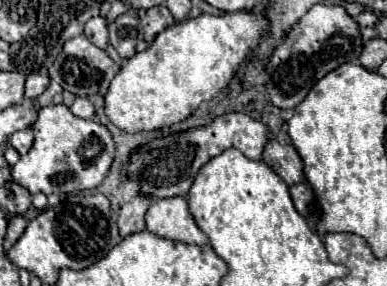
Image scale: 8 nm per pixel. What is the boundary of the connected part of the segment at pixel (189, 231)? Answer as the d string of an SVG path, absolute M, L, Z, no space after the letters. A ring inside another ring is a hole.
M171 196L159 198L145 216L147 230L177 242L187 244L207 244L209 238L201 232L197 222L193 220L187 204L187 196Z

